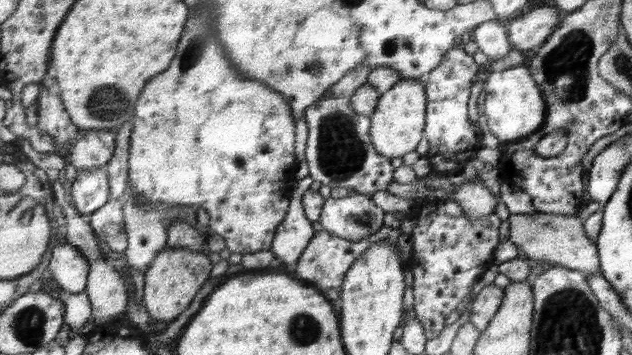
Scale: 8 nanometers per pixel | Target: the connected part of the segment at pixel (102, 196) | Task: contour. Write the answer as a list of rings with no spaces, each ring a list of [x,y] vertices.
[[[108,165],[97,170],[81,170],[76,182],[67,186],[67,193],[80,212],[90,217],[111,200],[111,180]]]

